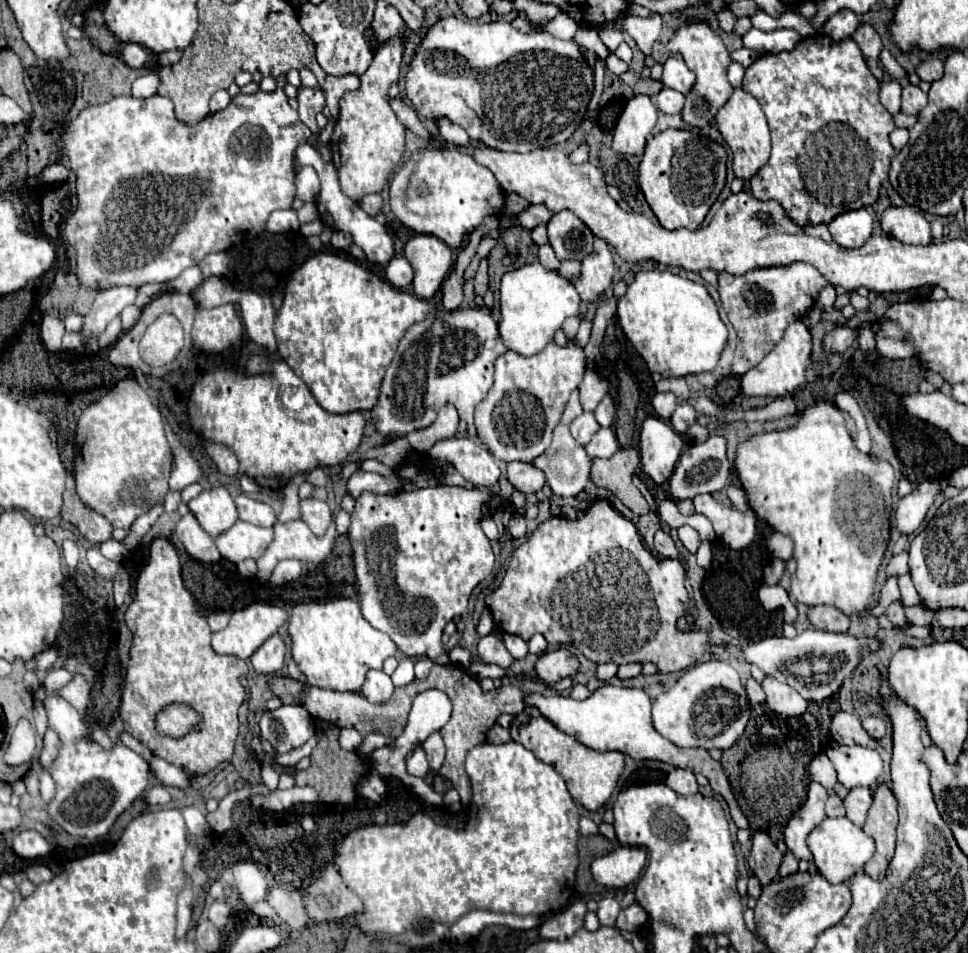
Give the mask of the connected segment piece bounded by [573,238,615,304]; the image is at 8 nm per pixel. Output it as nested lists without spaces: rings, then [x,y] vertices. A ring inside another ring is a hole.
[[[595,238],[595,250],[581,262],[581,276],[573,282],[583,302],[595,302],[613,282],[613,256],[605,240]]]

